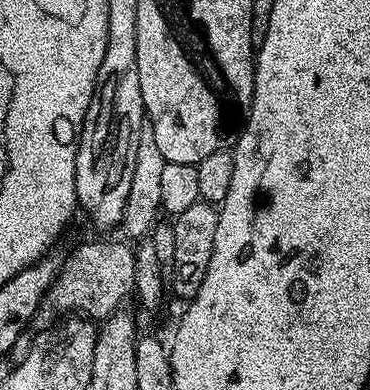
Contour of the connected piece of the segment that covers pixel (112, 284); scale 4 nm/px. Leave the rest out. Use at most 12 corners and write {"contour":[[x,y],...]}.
{"contour":[[80,245],[46,291],[54,312],[105,318],[133,292],[134,248]]}

